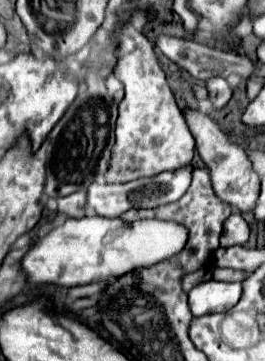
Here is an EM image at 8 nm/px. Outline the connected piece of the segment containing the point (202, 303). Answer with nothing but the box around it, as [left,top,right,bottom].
[188,281,242,317]

